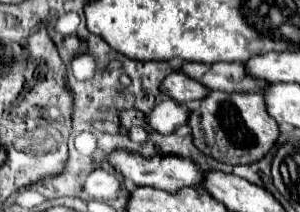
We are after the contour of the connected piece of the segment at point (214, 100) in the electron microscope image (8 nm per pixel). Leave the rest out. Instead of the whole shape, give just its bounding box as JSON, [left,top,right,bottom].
[189,92,279,164]

